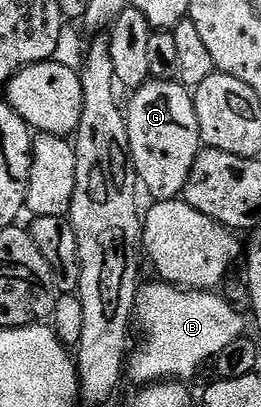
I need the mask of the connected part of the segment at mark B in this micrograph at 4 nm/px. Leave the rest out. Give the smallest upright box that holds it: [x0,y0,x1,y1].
[130,282,245,385]

